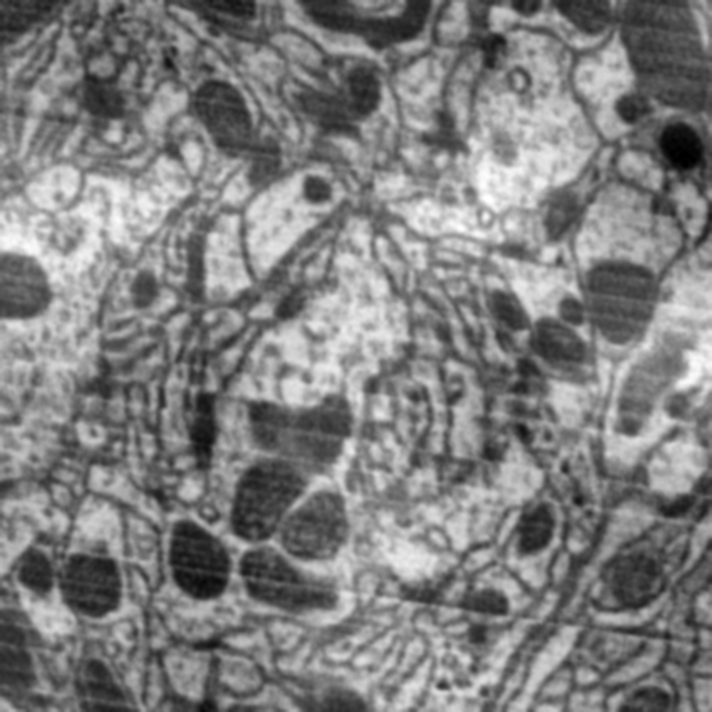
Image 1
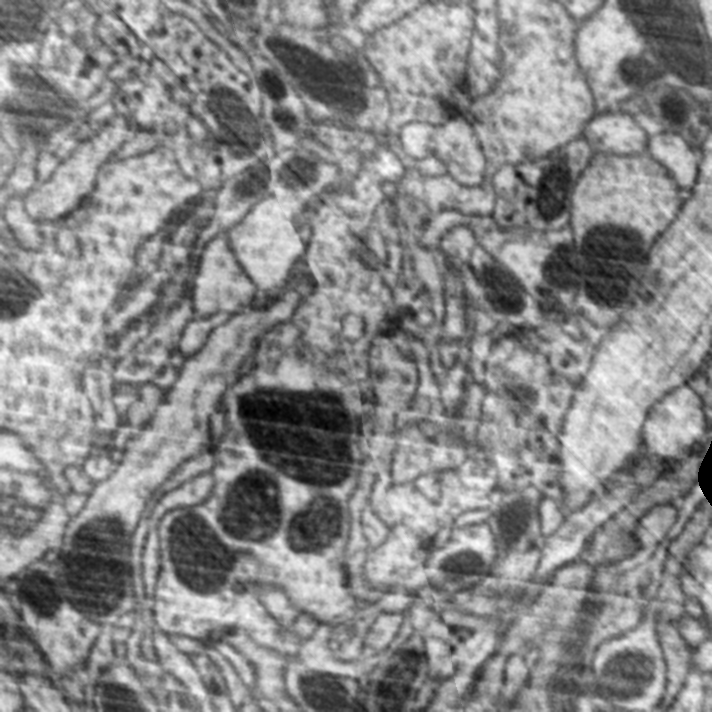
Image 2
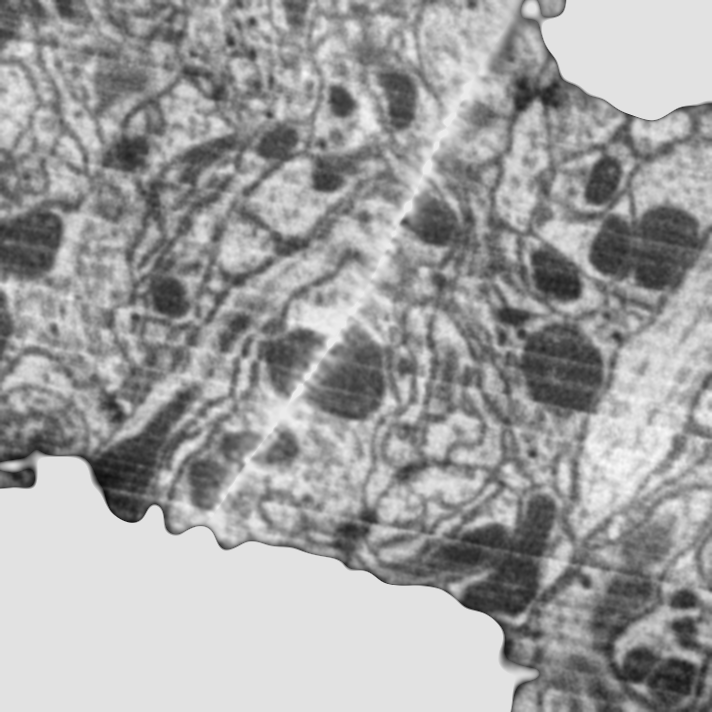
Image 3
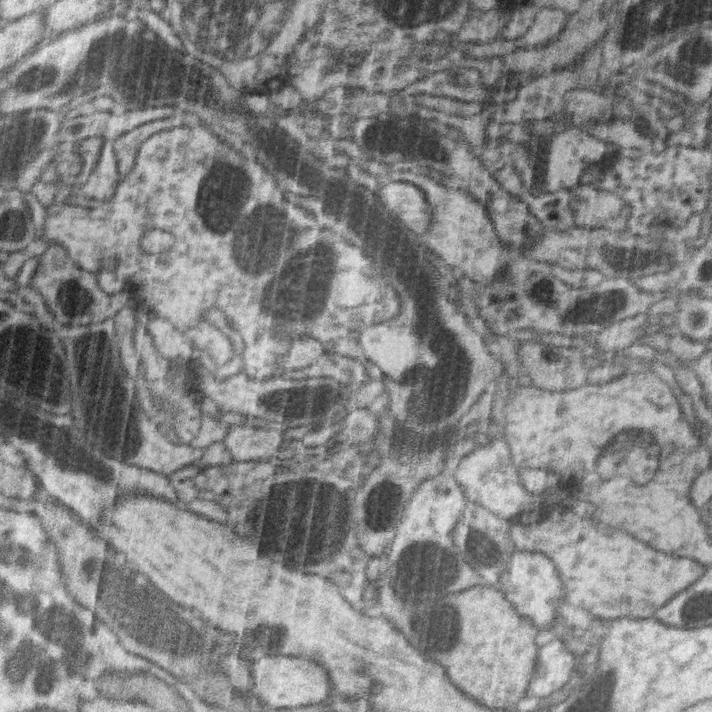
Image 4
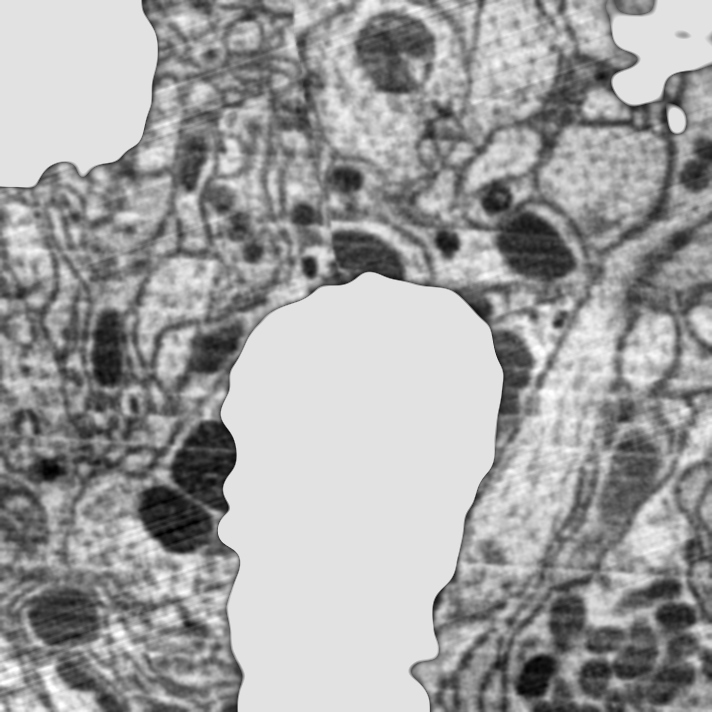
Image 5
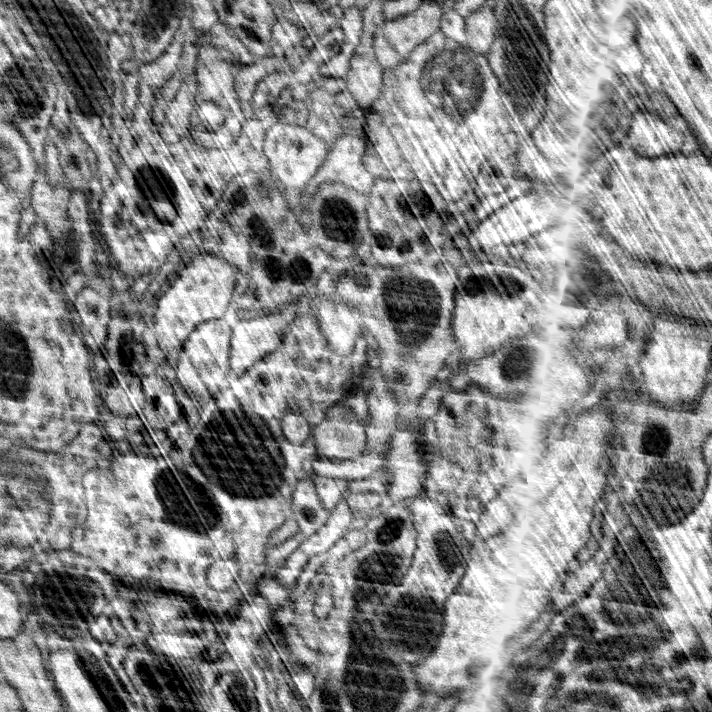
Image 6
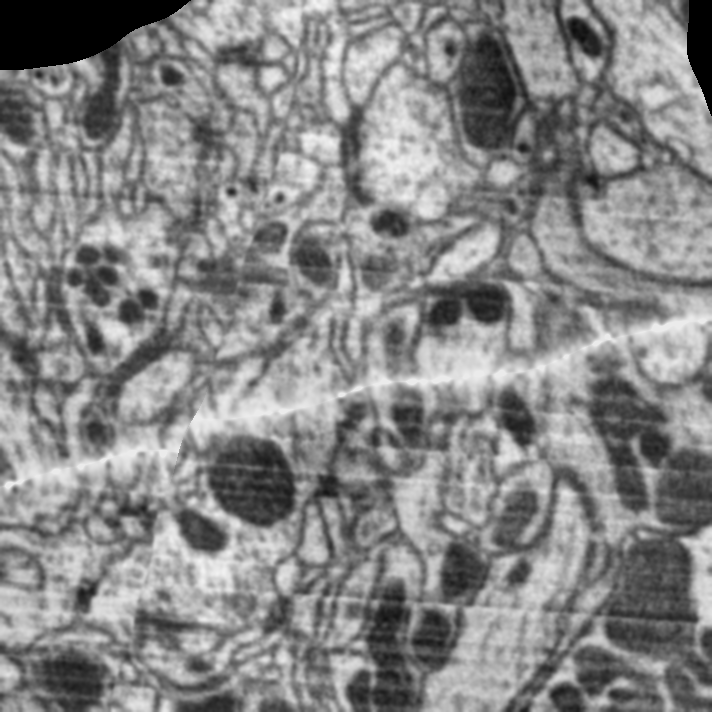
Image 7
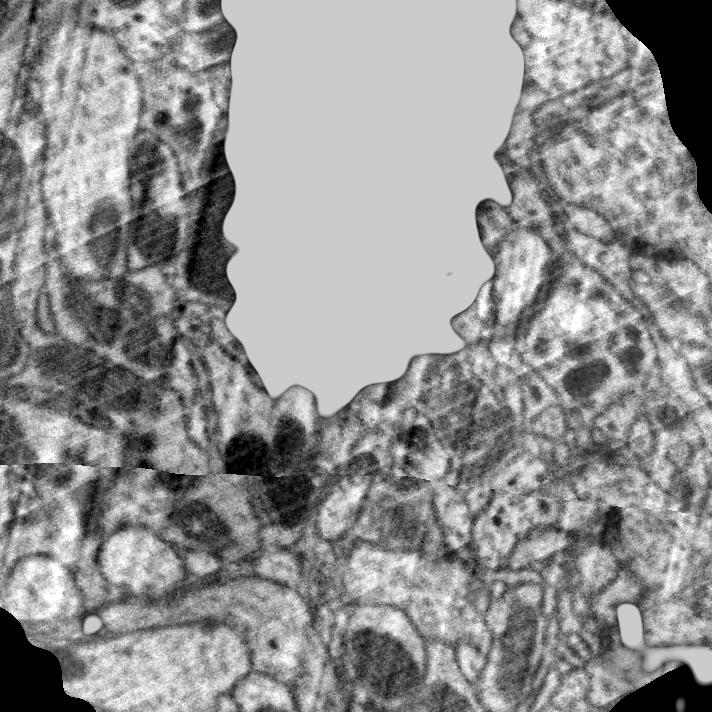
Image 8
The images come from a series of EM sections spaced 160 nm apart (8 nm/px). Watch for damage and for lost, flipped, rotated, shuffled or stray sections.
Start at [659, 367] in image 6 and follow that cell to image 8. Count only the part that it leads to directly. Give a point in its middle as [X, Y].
[136, 560]

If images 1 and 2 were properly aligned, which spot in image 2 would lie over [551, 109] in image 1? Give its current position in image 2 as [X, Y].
[545, 72]

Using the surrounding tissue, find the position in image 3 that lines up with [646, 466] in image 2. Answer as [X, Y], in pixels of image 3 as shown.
[688, 451]

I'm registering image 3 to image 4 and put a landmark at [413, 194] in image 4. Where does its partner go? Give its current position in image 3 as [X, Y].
[229, 265]

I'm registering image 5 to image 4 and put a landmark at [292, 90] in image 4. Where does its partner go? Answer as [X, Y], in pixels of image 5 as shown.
[70, 460]

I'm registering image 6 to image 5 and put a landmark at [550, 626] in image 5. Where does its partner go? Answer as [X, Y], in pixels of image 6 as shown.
[560, 653]

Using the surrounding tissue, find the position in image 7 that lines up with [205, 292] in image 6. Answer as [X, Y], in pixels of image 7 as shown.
[177, 361]

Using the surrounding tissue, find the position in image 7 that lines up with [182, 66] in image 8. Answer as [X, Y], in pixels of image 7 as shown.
[347, 711]

